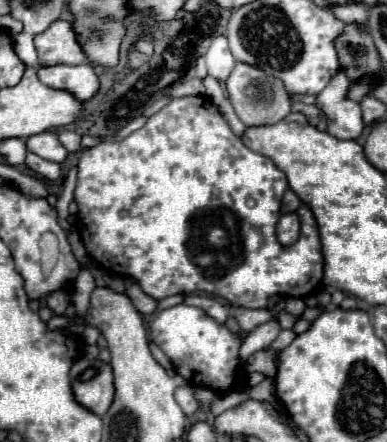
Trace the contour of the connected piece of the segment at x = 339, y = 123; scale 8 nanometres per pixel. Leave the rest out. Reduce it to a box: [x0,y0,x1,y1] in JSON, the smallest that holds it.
[316,71,362,140]

